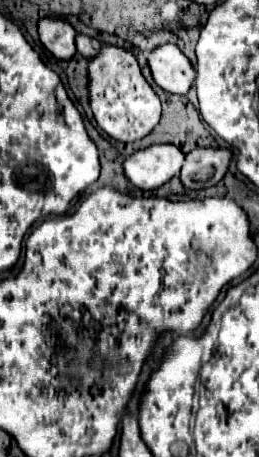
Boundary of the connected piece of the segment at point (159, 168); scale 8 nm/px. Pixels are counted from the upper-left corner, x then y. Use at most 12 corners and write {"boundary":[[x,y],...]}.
{"boundary":[[153,144],[123,162],[141,190],[169,182],[185,160],[173,144]]}

